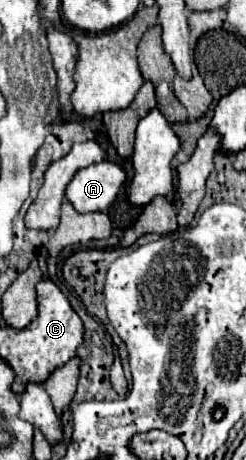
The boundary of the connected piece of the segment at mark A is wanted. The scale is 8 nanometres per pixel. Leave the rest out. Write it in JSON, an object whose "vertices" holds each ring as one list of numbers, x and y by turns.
{"vertices":[[101,161,79,169,67,185,65,197,81,213,105,211,115,201,123,183,125,171,111,161]]}

